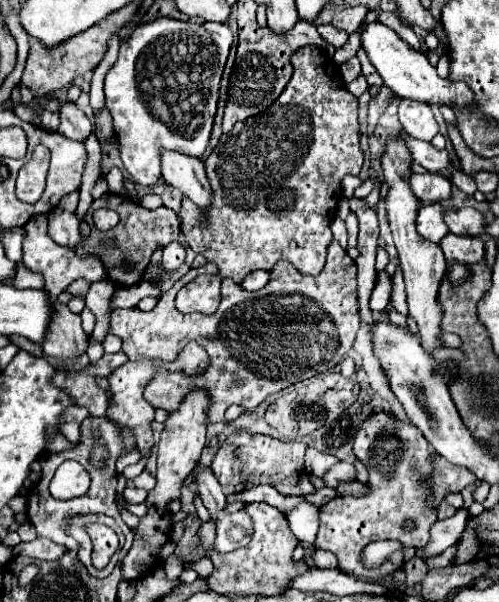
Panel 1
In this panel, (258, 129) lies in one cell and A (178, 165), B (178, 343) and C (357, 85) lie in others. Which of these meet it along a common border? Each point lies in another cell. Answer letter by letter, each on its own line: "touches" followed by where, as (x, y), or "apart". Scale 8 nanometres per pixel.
A: touches (210, 185)
B: touches (299, 269)
C: touches (350, 92)

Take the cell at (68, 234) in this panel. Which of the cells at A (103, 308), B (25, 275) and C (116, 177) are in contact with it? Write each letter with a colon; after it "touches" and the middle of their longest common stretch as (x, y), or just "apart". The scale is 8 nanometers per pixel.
A: apart
B: apart
C: apart

